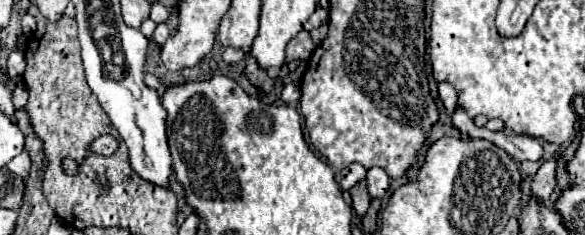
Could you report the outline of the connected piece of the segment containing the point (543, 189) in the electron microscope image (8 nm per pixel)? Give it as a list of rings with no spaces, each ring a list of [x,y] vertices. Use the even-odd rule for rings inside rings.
[[[557,155],[549,161],[545,161],[539,171],[533,175],[533,181],[531,181],[531,195],[537,197],[539,201],[543,199],[549,199],[549,195],[553,193],[555,189],[555,163],[557,163]]]

